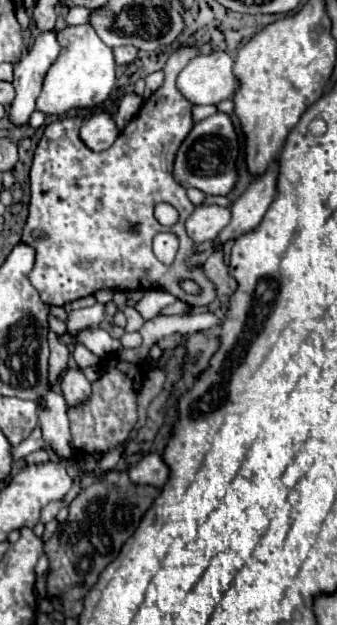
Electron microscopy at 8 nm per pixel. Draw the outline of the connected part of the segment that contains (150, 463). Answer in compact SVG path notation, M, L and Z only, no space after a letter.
M148 453L146 457L142 457L132 469L130 469L130 479L138 485L154 485L154 487L162 487L168 481L170 469L164 463L162 455L158 453Z

